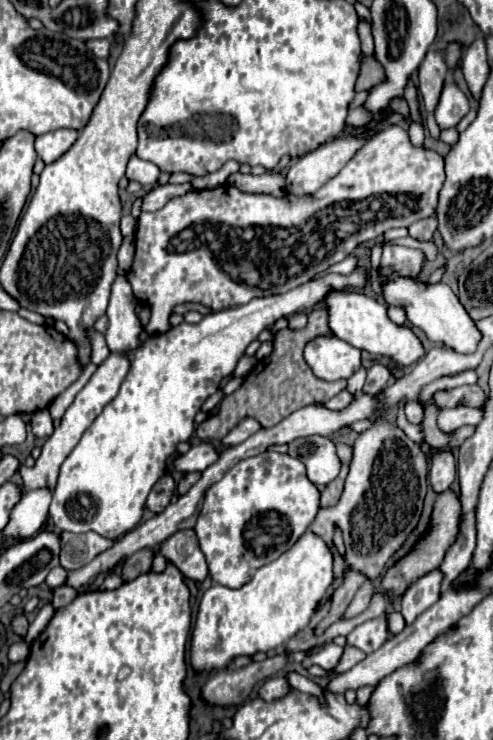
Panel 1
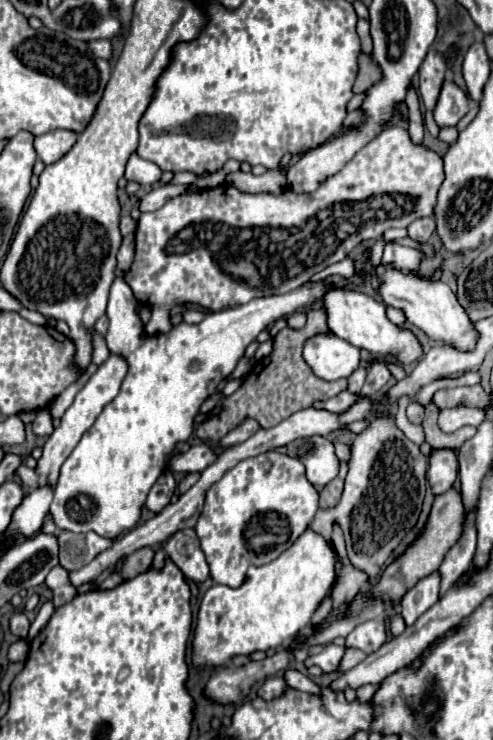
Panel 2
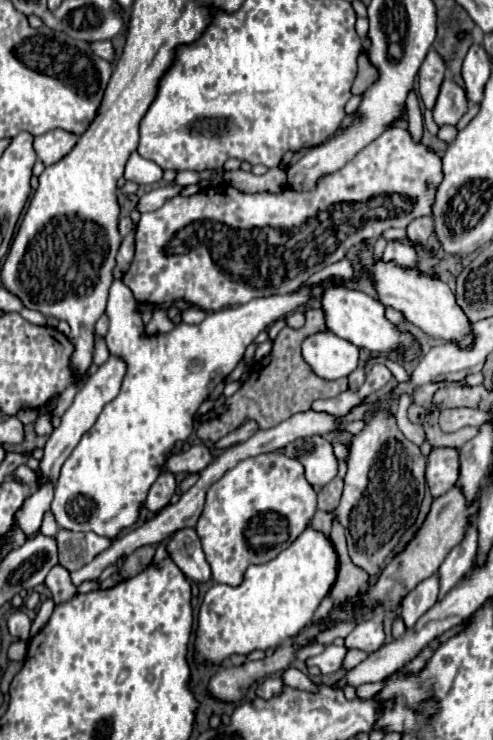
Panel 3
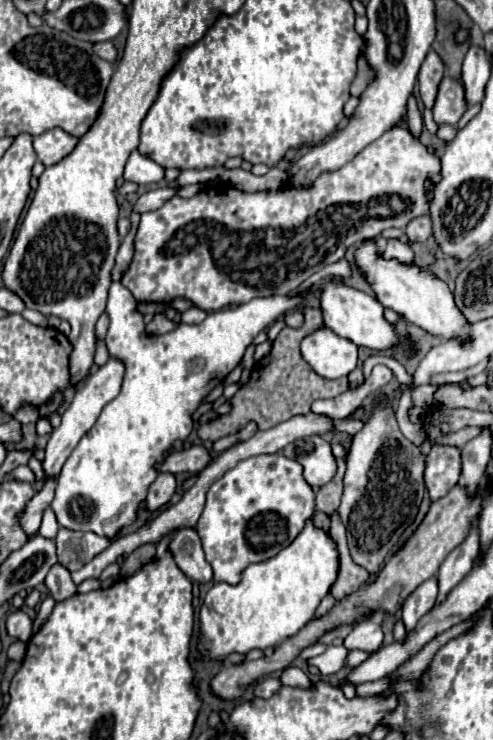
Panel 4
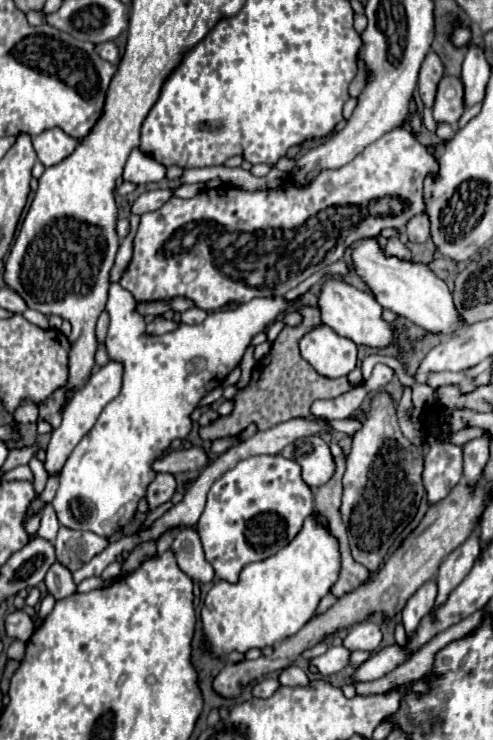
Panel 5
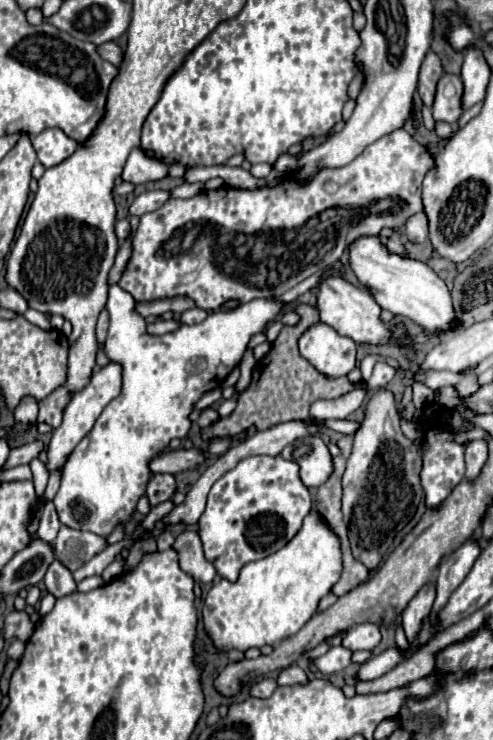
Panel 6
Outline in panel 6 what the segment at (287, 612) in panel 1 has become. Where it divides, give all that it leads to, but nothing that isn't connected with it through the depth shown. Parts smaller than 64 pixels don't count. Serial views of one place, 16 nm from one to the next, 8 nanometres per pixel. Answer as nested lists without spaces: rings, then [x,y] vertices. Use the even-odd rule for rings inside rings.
[[[316,506],[304,518],[298,534],[276,554],[262,560],[248,562],[236,582],[216,578],[204,600],[204,626],[220,650],[248,650],[252,646],[278,644],[296,634],[316,612],[320,598],[324,598],[342,574],[340,538],[332,526],[322,518]]]

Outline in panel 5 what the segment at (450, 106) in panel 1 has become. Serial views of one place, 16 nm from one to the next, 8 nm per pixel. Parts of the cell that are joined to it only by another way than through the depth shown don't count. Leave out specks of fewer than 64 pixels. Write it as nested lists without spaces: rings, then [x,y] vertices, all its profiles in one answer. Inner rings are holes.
[[[442,76],[440,84],[438,84],[438,92],[436,92],[436,100],[434,100],[434,120],[436,122],[448,122],[448,124],[456,124],[458,118],[464,112],[464,104],[462,104],[462,80],[456,76]]]

